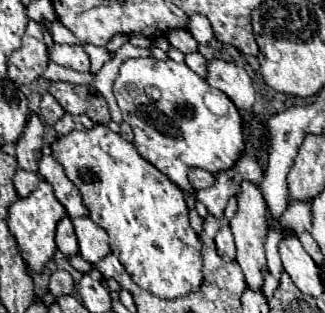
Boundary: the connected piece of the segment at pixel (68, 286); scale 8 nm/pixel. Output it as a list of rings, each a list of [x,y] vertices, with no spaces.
[[[58,270],[50,276],[50,292],[54,296],[62,296],[62,294],[74,294],[74,280],[70,276],[70,272],[66,270]]]

